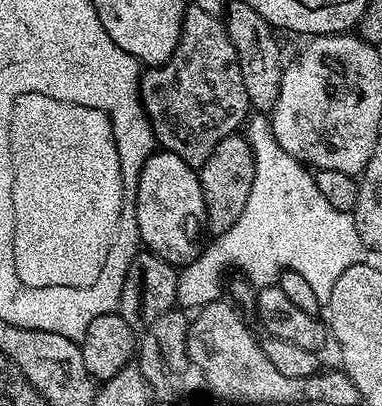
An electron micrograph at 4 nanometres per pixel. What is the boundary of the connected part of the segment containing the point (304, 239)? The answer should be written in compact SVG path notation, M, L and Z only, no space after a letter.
M250 115L244 125L243 135L249 141L253 157L257 160L255 182L251 186L247 206L243 206L243 214L239 214L239 222L235 222L231 230L227 230L221 236L213 236L210 244L208 241L202 247L200 256L196 256L192 264L180 269L177 304L185 310L200 310L205 305L222 299L221 283L232 268L238 268L257 290L276 285L281 279L281 273L286 270L300 274L307 278L307 282L311 282L315 298L326 302L331 298L331 290L334 289L335 282L342 277L342 273L361 262L366 251L352 215L343 210L335 210L335 206L331 206L331 202L327 202L327 198L323 198L323 194L320 193L316 175L279 146L268 115Z

